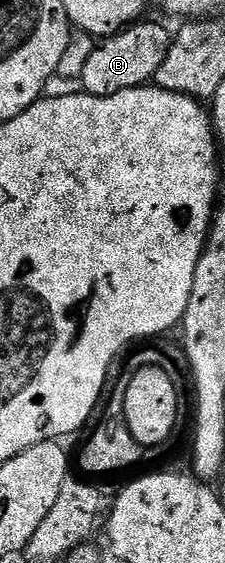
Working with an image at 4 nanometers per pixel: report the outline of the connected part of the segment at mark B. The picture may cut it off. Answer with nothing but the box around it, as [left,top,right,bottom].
[81,21,173,95]

